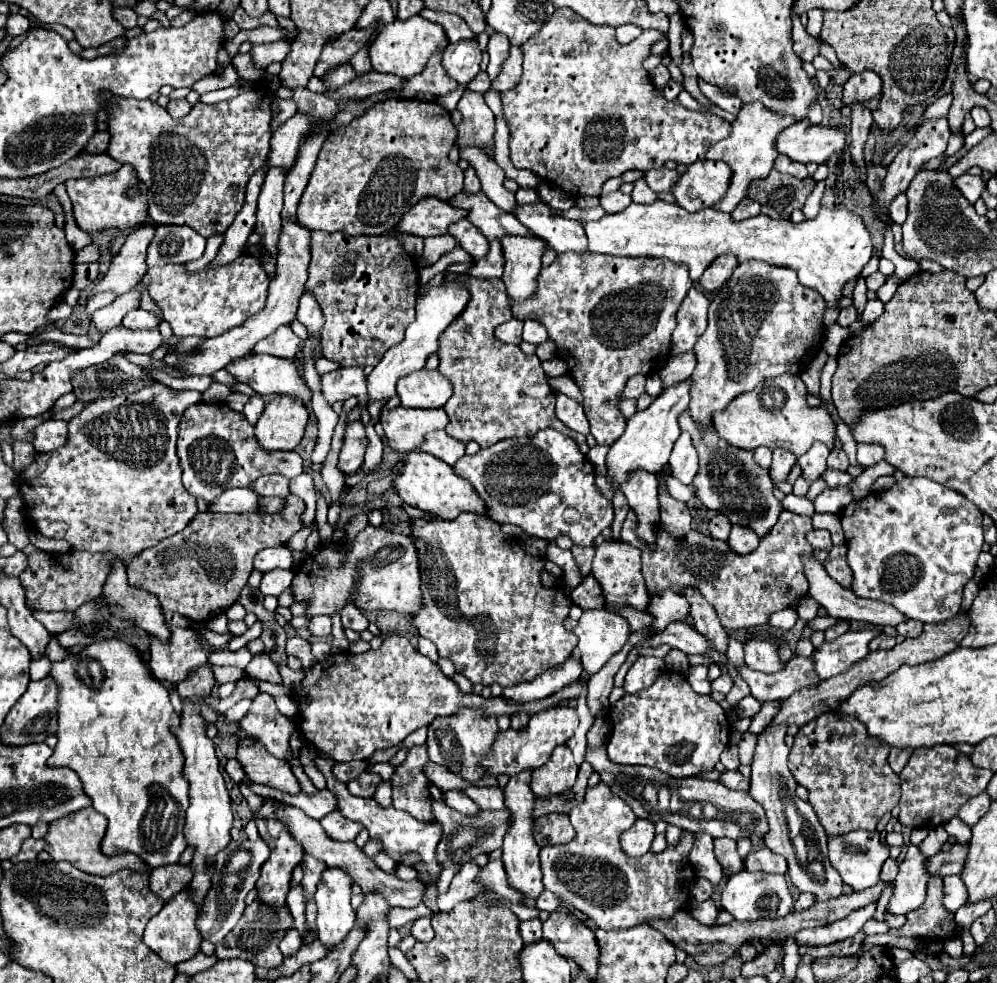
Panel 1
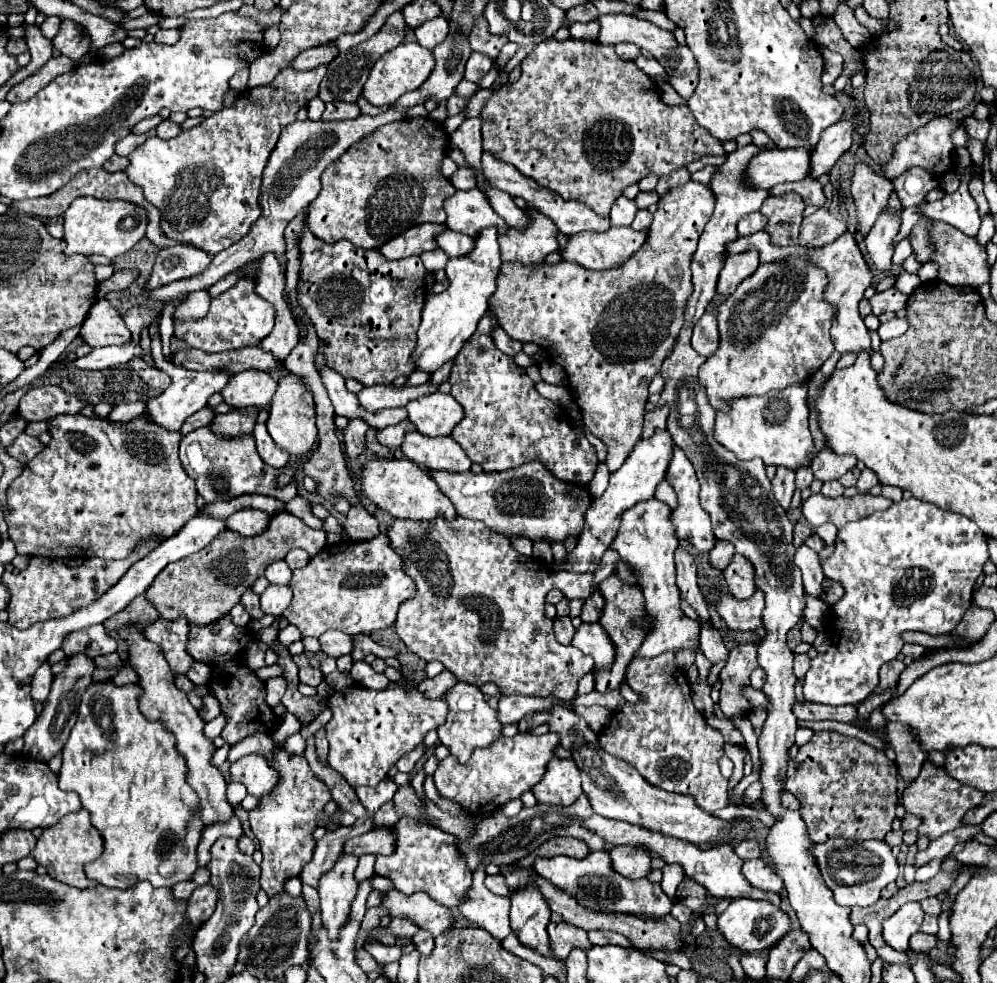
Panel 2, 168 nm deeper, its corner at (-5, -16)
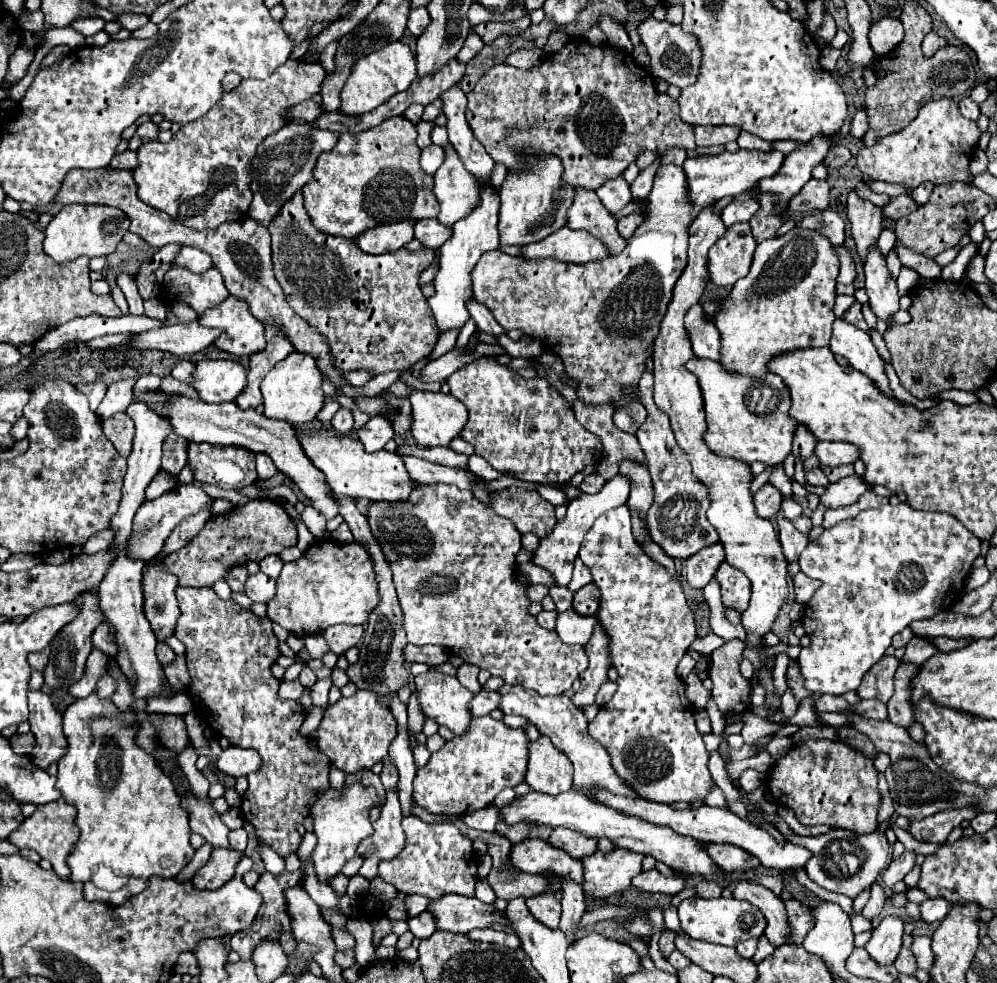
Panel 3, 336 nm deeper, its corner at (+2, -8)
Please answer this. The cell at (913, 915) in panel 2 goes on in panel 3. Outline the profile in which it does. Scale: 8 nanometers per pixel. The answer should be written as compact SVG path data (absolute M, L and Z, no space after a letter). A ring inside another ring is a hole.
M887 916L873 930L871 940L865 944L865 950L879 966L889 966L895 962L901 950L901 936L903 936L903 920Z

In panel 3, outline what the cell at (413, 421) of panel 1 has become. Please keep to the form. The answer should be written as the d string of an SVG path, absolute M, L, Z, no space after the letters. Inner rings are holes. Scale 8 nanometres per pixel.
M373 416L363 428L357 430L357 440L363 444L365 452L377 452L393 438L391 424L385 422L383 416Z

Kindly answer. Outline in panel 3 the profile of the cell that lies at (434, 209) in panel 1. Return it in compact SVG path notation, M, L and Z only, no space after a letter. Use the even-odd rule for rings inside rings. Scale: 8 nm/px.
M407 220L407 222L369 228L355 238L355 244L365 254L383 254L403 248L411 238L413 238L413 222Z

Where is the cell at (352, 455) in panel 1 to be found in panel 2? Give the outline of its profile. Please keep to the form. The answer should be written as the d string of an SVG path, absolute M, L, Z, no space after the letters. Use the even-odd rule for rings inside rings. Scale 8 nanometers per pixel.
M360 418L350 420L350 424L344 428L344 440L346 440L346 454L350 458L358 458L362 454L362 450L366 448L366 432L368 432L368 424Z

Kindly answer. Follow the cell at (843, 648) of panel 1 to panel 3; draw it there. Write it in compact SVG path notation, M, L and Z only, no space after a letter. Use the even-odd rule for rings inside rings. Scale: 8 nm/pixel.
M901 502L897 506L893 504L885 504L881 508L871 508L871 510L865 510L861 512L859 516L851 518L851 520L845 520L845 522L839 522L835 524L833 528L829 530L823 530L823 534L809 542L807 548L801 552L799 556L799 566L803 570L803 574L807 574L809 578L815 578L821 582L819 590L813 594L813 598L805 604L805 610L803 610L803 628L805 628L805 634L809 636L811 644L807 648L801 648L801 654L799 654L799 666L801 666L801 674L805 678L805 688L811 690L813 694L845 694L849 690L855 690L861 680L863 680L863 674L879 662L879 658L885 654L885 650L891 646L891 638L901 632L905 626L909 626L913 620L925 620L925 618L933 618L937 612L943 612L943 610L949 610L953 606L953 602L961 596L963 588L965 588L965 578L969 576L971 572L971 566L973 566L973 560L979 556L979 550L981 550L981 540L971 532L967 530L955 516L949 516L949 514L943 514L943 512L923 512L923 510L915 510L911 508L909 504Z

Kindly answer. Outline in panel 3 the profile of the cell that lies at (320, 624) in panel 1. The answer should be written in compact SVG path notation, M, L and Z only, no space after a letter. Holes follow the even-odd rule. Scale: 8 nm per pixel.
M329 626L323 632L325 640L329 642L331 652L335 652L337 656L345 654L349 648L357 646L357 642L363 636L363 626Z

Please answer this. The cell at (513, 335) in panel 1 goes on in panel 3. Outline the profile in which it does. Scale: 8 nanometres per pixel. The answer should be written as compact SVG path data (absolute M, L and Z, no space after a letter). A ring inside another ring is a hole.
M471 300L471 302L467 304L467 308L469 308L469 314L471 314L471 318L477 322L477 328L479 328L481 332L487 332L487 334L491 334L491 336L501 336L501 334L505 334L505 330L497 324L497 320L493 318L493 314L491 314L483 304L479 304L477 300Z

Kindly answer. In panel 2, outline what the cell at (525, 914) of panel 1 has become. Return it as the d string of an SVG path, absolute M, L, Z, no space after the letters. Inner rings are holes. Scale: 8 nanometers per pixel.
M478 868L474 872L472 888L466 892L468 896L458 904L458 912L468 920L487 930L494 938L503 940L512 934L508 910L510 910L510 898L508 896L496 896L488 888L484 888L486 872L484 868Z

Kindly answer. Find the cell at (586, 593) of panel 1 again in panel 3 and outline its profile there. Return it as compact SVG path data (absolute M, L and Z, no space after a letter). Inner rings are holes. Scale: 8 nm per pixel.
M593 582L583 586L579 592L575 592L573 608L581 616L593 616L597 612L597 608L599 608L599 592L597 592L597 586Z

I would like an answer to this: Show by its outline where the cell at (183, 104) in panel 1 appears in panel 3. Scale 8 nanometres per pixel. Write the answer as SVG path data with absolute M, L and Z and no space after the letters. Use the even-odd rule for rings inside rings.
M145 122L137 128L135 136L129 140L129 150L139 150L139 146L143 142L151 142L151 140L157 140L157 134L159 134L159 126L155 126L153 122Z

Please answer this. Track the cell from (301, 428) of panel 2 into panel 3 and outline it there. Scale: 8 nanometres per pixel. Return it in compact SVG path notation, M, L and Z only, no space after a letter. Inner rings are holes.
M291 352L285 360L277 362L273 370L261 382L261 392L265 400L265 416L287 420L292 425L304 424L316 418L317 412L323 408L323 376L317 368L317 360L311 354Z

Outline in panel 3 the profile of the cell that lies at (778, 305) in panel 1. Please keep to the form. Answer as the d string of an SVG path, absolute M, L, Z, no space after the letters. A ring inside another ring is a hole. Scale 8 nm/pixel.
M795 226L785 236L761 242L749 274L735 282L715 318L715 326L721 332L721 364L737 374L765 376L765 364L777 352L829 346L837 276L837 252L817 230Z

